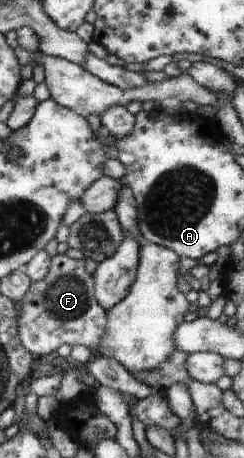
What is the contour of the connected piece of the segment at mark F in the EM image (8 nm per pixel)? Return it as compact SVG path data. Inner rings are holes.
M57 254L43 280L32 283L21 299L18 336L23 347L42 357L61 345L85 345L97 355L107 333L107 312L94 296L94 277L85 270L86 259L74 260Z

